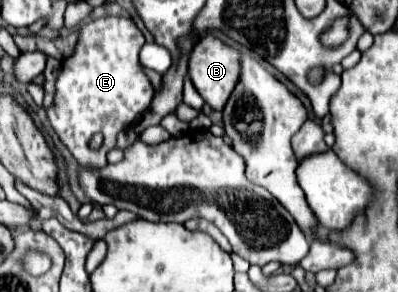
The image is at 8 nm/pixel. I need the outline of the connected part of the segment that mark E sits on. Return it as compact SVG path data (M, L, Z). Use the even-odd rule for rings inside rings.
M103 17L95 19L89 23L81 23L77 27L79 31L79 43L73 51L71 57L63 61L59 79L57 79L57 93L55 93L55 103L47 109L49 121L61 141L67 145L67 149L73 153L73 157L85 165L85 167L105 167L107 165L107 151L115 147L115 137L119 131L125 131L151 103L153 99L153 85L149 77L141 71L139 63L139 51L145 43L143 33L137 29L133 19L129 17ZM95 133L103 133L103 143L99 149L91 149L89 141Z

